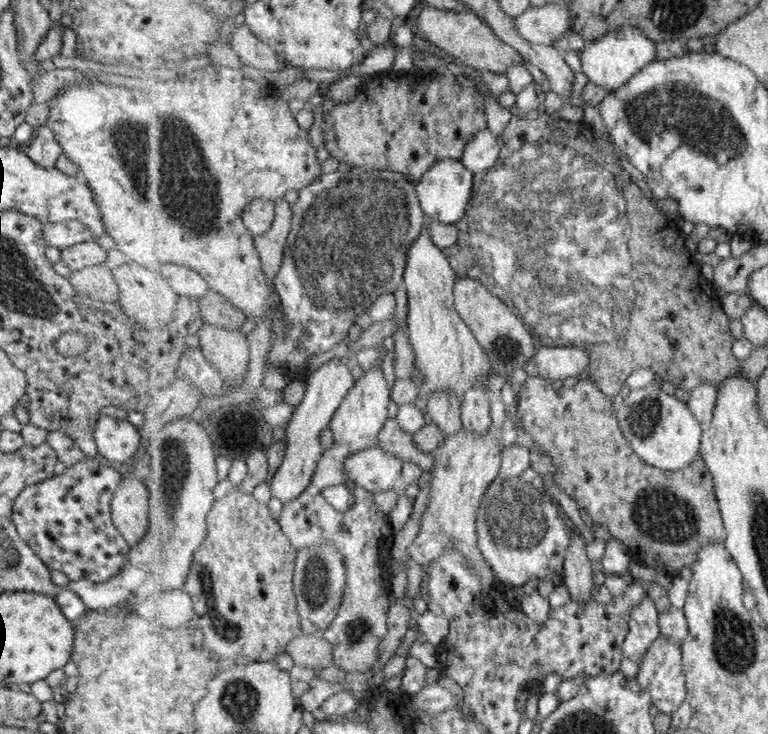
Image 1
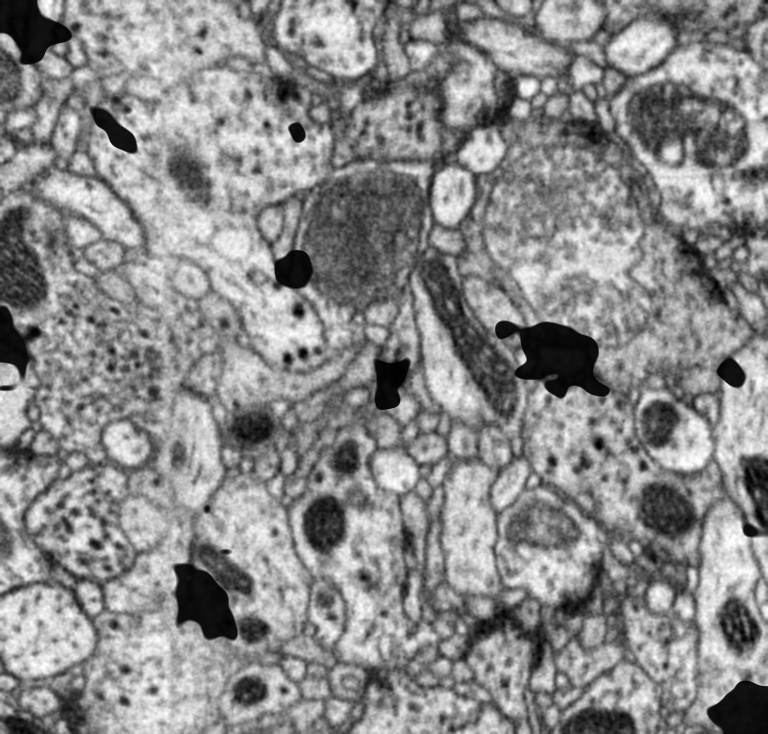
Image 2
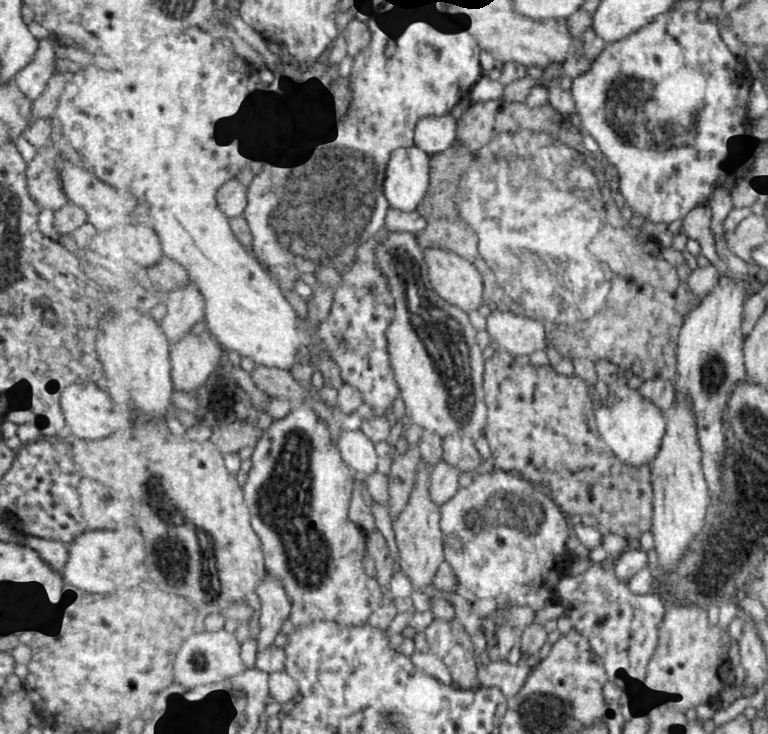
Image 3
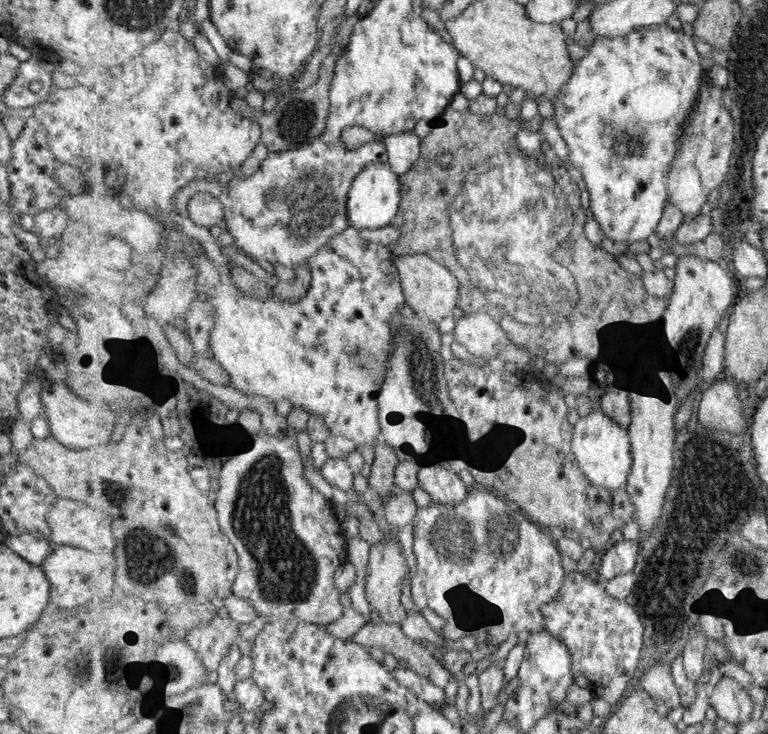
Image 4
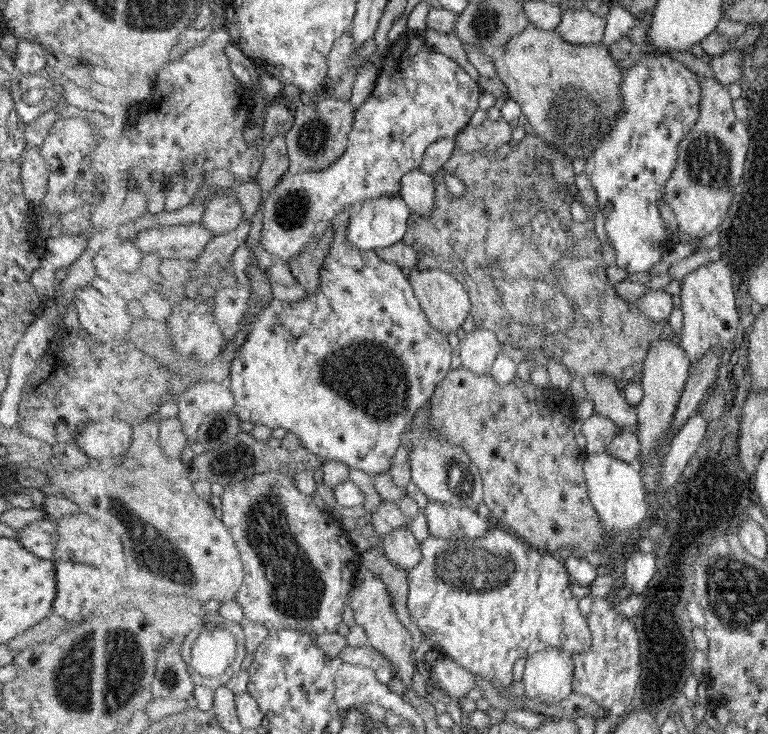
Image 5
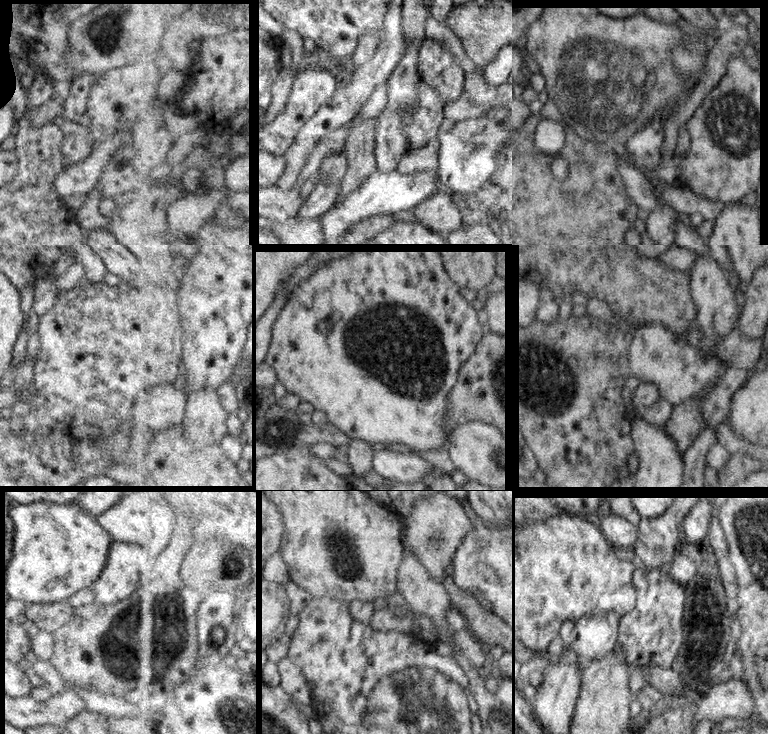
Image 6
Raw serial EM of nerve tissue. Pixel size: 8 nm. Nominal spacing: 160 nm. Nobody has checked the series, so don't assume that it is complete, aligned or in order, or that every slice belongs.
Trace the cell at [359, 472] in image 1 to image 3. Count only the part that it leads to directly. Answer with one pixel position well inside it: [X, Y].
[359, 453]

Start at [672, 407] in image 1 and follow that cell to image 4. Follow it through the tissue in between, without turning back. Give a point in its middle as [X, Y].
[603, 447]

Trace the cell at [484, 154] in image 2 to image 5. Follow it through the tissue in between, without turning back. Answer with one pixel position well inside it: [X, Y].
[418, 190]

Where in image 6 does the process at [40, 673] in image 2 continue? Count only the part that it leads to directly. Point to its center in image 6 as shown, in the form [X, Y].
[57, 549]

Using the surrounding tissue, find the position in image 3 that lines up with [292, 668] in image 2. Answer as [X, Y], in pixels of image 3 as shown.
[244, 642]

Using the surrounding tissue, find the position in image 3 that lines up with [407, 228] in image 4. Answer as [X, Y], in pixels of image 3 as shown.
[434, 217]

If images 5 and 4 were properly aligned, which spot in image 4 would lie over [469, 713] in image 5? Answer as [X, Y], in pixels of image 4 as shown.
[468, 692]

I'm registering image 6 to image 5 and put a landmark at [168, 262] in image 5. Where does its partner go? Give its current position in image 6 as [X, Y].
[197, 229]

